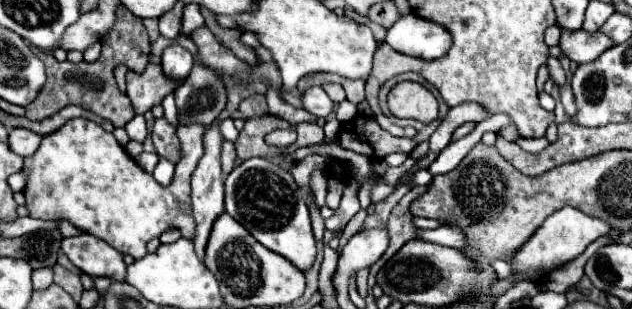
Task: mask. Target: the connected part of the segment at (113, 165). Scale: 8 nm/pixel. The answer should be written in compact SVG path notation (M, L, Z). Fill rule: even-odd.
M70 119L64 127L46 135L32 157L24 159L24 171L30 173L24 189L26 207L36 219L68 219L80 231L104 239L134 259L142 259L146 255L146 243L168 229L178 229L182 237L192 239L196 225L190 205L190 177L204 155L204 131L202 125L178 127L182 159L176 165L174 181L162 187L150 173L138 167L112 133L94 121ZM42 179L48 179L44 191Z

